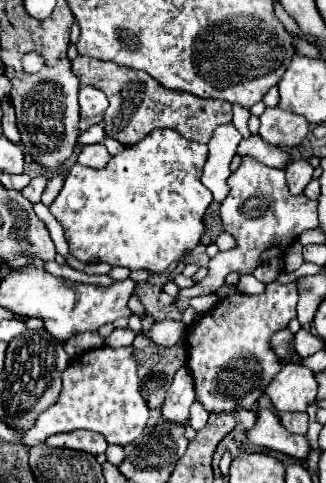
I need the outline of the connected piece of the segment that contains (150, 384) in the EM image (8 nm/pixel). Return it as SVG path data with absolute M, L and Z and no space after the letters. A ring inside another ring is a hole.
M138 334L132 342L132 348L134 348L134 358L138 362L140 394L150 410L160 408L176 370L188 362L186 342L162 348L154 344L148 336Z

